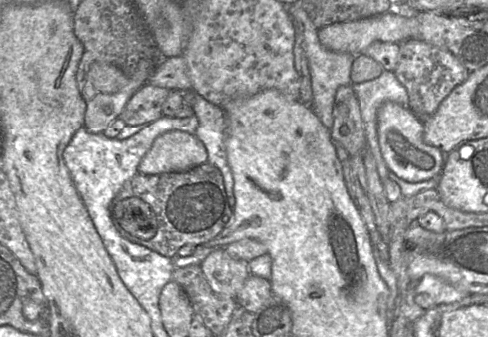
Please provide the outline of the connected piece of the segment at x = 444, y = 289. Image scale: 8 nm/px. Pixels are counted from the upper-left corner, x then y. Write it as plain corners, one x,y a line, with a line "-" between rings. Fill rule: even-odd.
425,274
415,283
414,300
425,310
441,304
457,302
469,295
469,293
457,289
447,281
433,274

